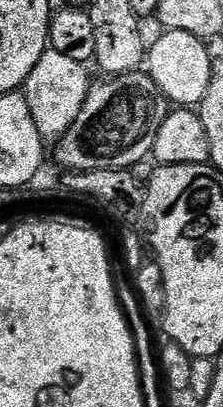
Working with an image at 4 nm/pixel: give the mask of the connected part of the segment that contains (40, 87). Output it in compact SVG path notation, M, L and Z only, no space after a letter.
M51 47L43 53L26 80L23 94L36 121L37 129L45 139L60 138L75 124L93 83L89 79L87 68L84 62Z

